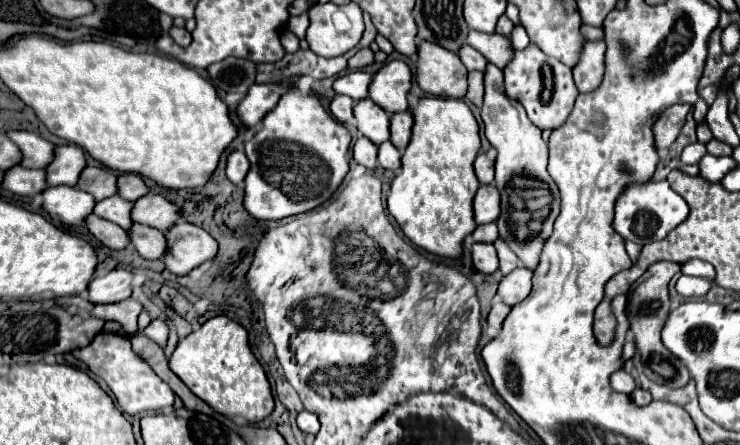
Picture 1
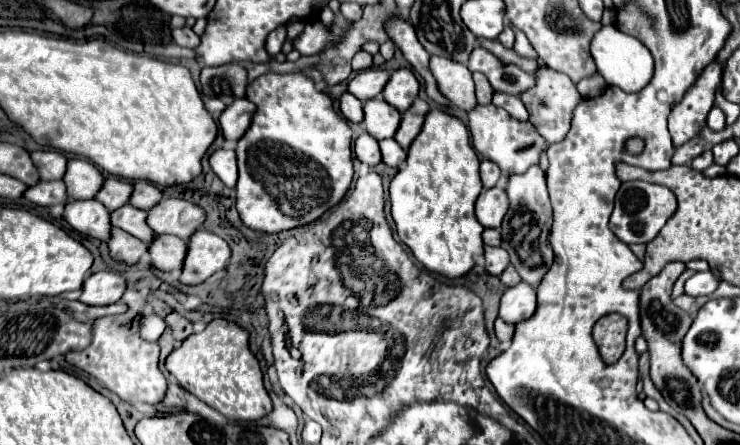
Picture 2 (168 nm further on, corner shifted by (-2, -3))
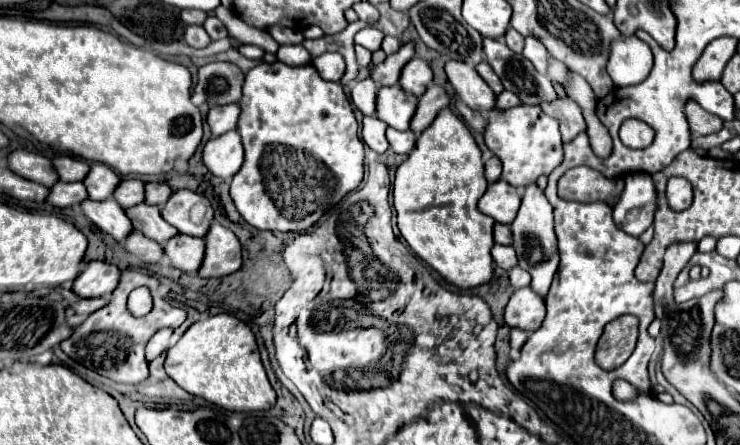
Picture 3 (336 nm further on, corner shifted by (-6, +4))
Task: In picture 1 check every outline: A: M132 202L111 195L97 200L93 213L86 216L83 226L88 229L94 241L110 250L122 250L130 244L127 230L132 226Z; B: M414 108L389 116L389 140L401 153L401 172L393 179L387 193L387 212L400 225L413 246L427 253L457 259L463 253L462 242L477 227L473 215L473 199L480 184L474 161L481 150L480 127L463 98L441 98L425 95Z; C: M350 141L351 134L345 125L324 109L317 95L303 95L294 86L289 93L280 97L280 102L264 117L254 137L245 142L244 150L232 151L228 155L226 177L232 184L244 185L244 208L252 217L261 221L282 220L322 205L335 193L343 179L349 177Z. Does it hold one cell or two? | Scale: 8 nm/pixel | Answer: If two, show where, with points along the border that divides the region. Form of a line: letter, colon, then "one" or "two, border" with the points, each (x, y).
A: two, border (93, 213), (119, 224), (126, 230)
B: two, border (410, 110), (413, 123), (409, 142), (403, 154)
C: two, border (244, 150), (245, 157), (249, 163), (249, 168), (243, 178), (244, 184)

